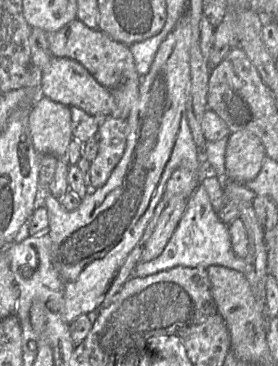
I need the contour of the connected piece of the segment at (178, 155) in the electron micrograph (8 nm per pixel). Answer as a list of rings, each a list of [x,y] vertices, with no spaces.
[[[183,17],[159,46],[149,72],[141,78],[139,97],[125,114],[128,133],[123,156],[102,187],[89,189],[80,206],[67,211],[38,182],[34,210],[45,206],[48,212],[51,261],[64,284],[68,323],[102,302],[119,268],[139,243],[171,174],[183,168],[200,176],[215,175],[204,163],[187,119],[191,36],[190,22]]]

